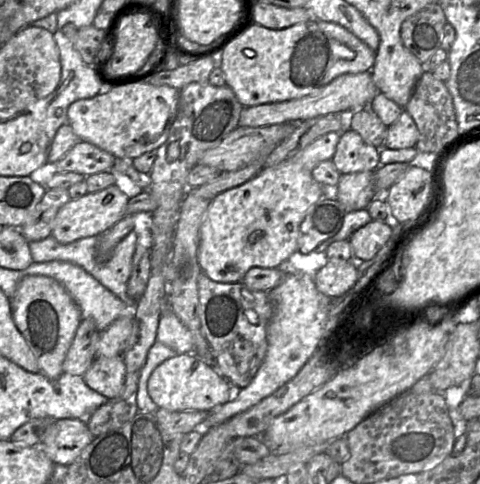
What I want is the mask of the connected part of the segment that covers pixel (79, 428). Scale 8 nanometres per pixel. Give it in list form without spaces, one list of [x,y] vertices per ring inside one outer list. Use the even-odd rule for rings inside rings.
[[[62,419],[56,420],[46,432],[46,437],[41,445],[35,445],[34,447],[40,447],[54,464],[69,466],[94,439],[85,421],[81,419]]]

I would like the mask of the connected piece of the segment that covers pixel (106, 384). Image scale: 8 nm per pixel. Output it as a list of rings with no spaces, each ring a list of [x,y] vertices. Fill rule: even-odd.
[[[99,356],[82,377],[91,389],[109,400],[121,394],[125,376],[126,368],[122,356]]]

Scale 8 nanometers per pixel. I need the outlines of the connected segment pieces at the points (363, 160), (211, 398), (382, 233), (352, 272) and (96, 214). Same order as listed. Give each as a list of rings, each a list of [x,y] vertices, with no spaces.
[[[352,129],[340,133],[332,162],[341,174],[375,171],[380,165],[380,149],[366,143]]]
[[[193,353],[178,354],[161,363],[151,374],[148,393],[158,408],[172,412],[210,411],[230,400],[234,386]]]
[[[372,220],[350,236],[353,256],[363,261],[372,259],[389,242],[392,234],[393,229],[387,223]]]
[[[329,260],[314,276],[317,290],[331,299],[348,292],[357,279],[358,269],[344,260]]]
[[[115,185],[95,193],[87,193],[79,199],[70,200],[59,209],[51,235],[61,244],[101,235],[126,216],[128,200],[129,197]]]

